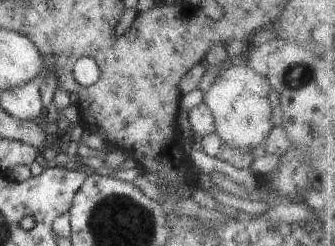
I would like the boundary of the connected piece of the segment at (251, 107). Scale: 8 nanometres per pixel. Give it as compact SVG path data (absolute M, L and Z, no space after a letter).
M246 64L229 66L216 76L208 90L203 93L202 103L212 114L215 132L218 137L232 149L246 148L251 150L257 143L264 142L270 127L268 104L269 85L267 79L257 74Z

